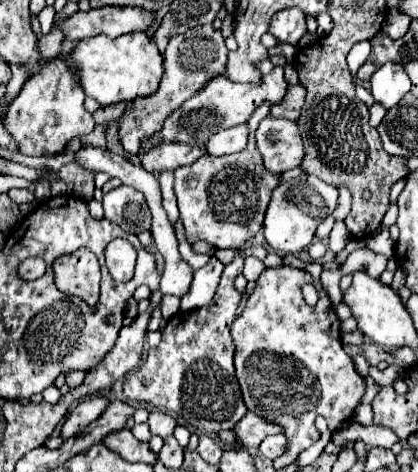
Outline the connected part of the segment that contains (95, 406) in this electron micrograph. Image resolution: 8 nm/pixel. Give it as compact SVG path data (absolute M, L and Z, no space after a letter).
M93 396L93 398L85 400L85 402L81 402L81 404L69 414L69 418L65 420L65 424L63 424L63 428L61 428L61 434L59 434L61 440L73 438L73 436L77 436L81 430L85 430L89 422L93 422L93 420L97 420L97 416L101 416L101 412L107 408L107 404L109 404L109 400L103 398L103 396Z

